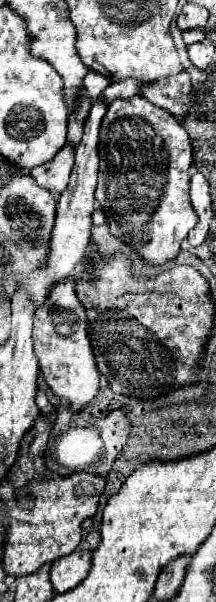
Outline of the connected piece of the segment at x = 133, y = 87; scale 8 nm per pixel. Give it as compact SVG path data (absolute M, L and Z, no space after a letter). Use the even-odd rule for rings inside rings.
M125 78L121 82L111 82L103 94L101 94L101 100L107 102L107 106L117 100L117 98L131 98L131 96L137 96L139 94L139 88L141 88L143 82L135 80L135 78Z

